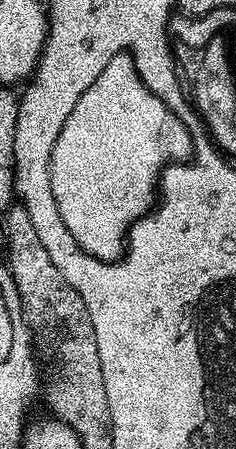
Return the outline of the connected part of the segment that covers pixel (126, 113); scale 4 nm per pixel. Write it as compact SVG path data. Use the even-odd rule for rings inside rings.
M128 52L110 58L106 70L78 98L58 134L58 142L54 142L50 190L54 190L60 220L66 222L66 230L74 234L74 242L83 252L105 262L119 260L132 225L148 215L157 199L160 173L169 164L191 157L193 133L176 116L179 115L144 85Z

